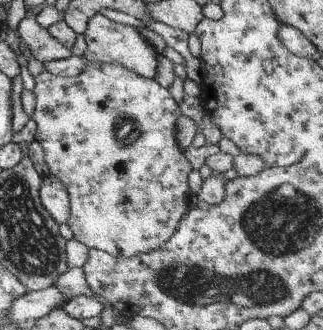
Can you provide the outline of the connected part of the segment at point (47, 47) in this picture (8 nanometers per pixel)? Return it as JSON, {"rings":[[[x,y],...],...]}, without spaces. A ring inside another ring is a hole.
{"rings":[[[32,16],[24,17],[17,24],[17,34],[29,50],[31,57],[41,63],[71,56],[70,50],[51,38],[49,32],[41,28]]]}

